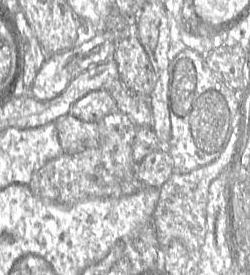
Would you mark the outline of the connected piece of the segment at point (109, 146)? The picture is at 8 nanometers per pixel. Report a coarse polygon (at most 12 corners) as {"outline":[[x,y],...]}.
{"outline":[[117,110],[55,123],[63,153],[33,174],[35,196],[70,205],[145,187]]}

